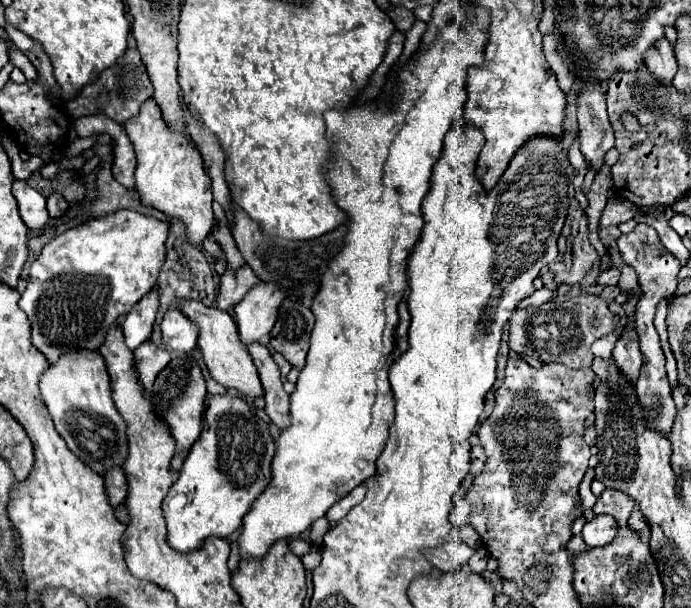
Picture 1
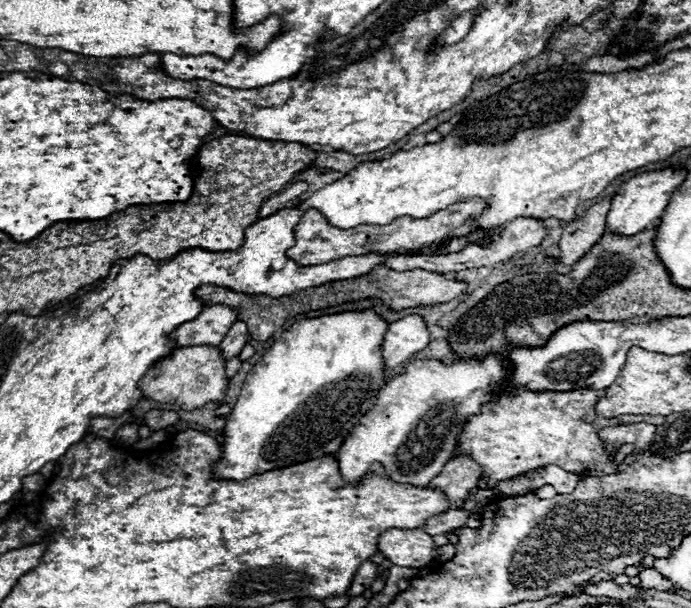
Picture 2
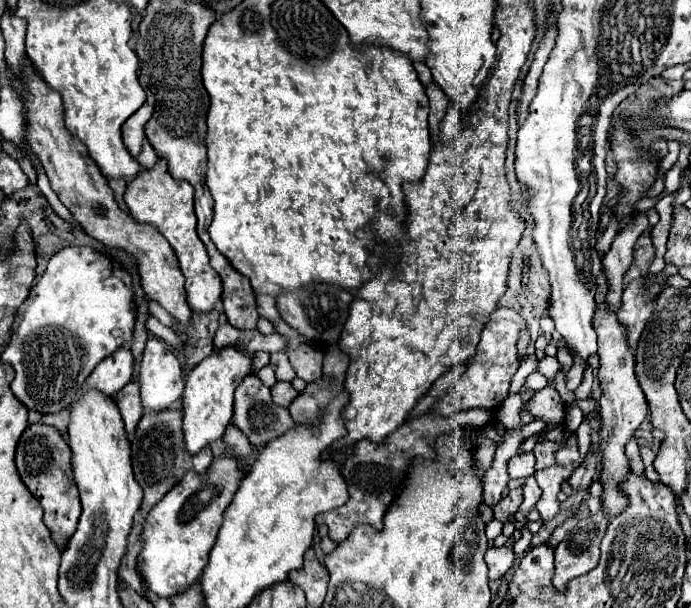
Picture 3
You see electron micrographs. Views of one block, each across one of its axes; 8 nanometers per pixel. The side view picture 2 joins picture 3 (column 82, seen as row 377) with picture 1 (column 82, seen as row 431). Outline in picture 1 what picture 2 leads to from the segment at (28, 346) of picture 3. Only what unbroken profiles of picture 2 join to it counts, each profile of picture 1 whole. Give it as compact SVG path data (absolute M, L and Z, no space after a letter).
M120 210L114 214L84 222L80 226L74 226L66 230L64 234L60 234L58 238L54 238L50 244L46 244L40 256L30 266L28 284L18 302L30 320L34 348L42 352L50 364L56 364L62 354L78 352L84 348L98 350L108 330L122 314L126 314L122 322L126 346L130 350L136 350L140 344L144 344L150 338L152 324L158 310L158 292L154 286L158 280L158 270L164 264L164 256L166 256L166 250L164 250L166 236L168 236L168 222L160 222L156 218L142 216L132 210Z

